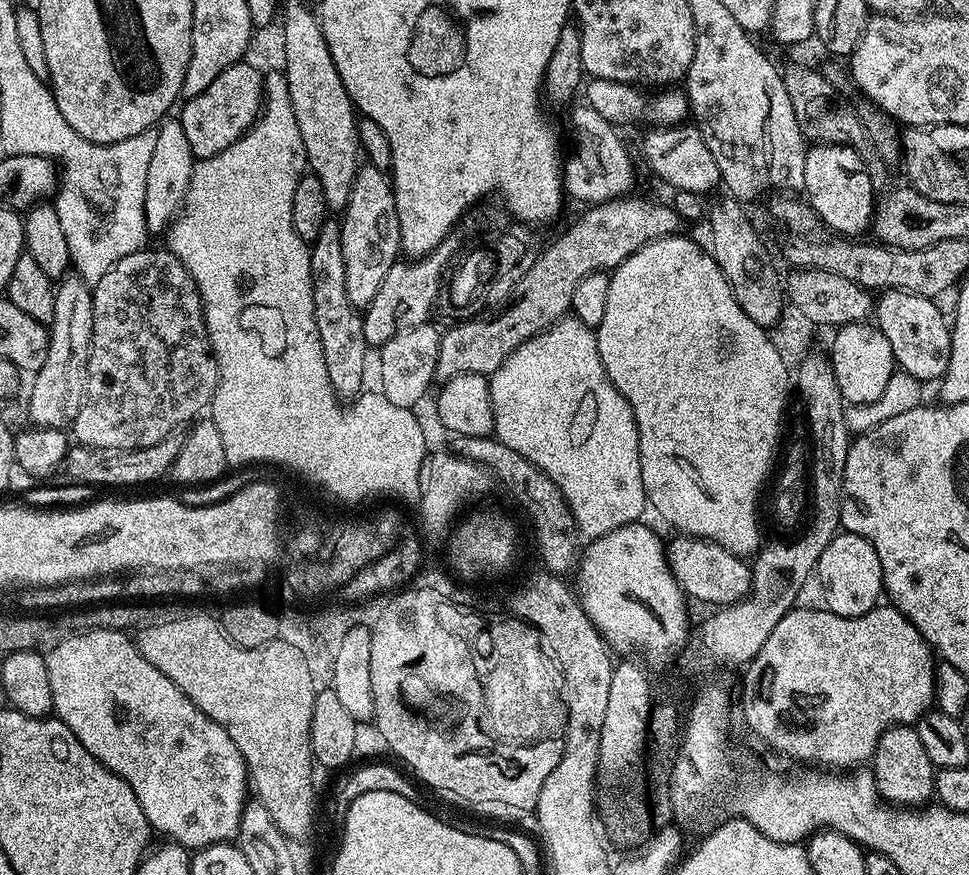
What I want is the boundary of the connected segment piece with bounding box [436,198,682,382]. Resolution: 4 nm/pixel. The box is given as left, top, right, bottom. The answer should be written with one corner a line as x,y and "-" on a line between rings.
621,198
619,200
608,200
604,204
594,204
583,209
584,213
577,218
576,222
540,257
533,259
524,276
517,282
508,297
506,303
499,310
491,314
481,314
467,319
461,319
453,323
449,332
445,331
440,338
440,349
438,350
438,366
436,375
441,381
447,382
452,376
458,374
482,374
491,377
493,372
514,354
518,346
522,346
530,338
534,338
540,332
544,332
555,324
557,320
563,320
569,315
574,290
578,290
578,282
595,272
608,272
614,270
630,254
642,250
655,240
661,240
667,236
677,235
678,226
682,221
677,216
673,207
667,203
655,204
652,200
632,200
633,198

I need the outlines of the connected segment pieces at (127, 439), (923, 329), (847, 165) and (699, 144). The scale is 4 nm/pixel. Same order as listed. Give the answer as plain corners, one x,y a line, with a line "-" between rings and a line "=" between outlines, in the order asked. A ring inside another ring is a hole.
145,246
139,252
126,254
126,258
122,258
122,262
118,262
110,271
102,274
102,282
98,282
92,288
94,330
92,331
90,354
88,355
86,394
78,414
70,425
70,432
75,443
85,448
119,448
123,450
154,446
162,438
171,436
177,430
180,430
180,427
183,429
189,422
195,421
203,413
200,411
203,408
205,411
211,405
212,395
216,393
216,387
220,381
220,368
216,364
216,356
212,352
212,347
208,341
208,331
204,325
204,307
200,301
194,278
190,278
186,266
182,266
182,262
173,252
169,252
163,247
160,247
161,249
152,247
=
902,290
879,293
874,304
874,323
882,334
886,334
886,342
890,342
892,358
899,371
921,382
943,377
952,353
950,324
936,304
939,303
935,299
=
813,143
811,147
808,148
808,153
806,154
806,178
804,179
803,191
808,192
806,195
807,203
812,205
813,210
820,215
820,220
827,226
831,228
833,233
839,234
844,238
860,238
860,236
865,231
869,231
870,225
872,223
872,218
874,215
874,199
872,200
872,195
874,195
874,189
872,183
870,182
870,174
868,173
868,165
866,163
865,157
861,153
857,152
854,148
847,148
841,144
818,144
=
681,122
675,126
656,126
644,136
644,160
648,168
664,184
669,184
670,189
677,192
690,191
707,194
715,184
721,183
718,162
714,162
714,154
710,154
710,146
702,138
702,134
691,123

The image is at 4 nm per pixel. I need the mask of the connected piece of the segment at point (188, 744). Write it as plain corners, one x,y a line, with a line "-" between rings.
109,628
79,632
54,646
46,659
55,719
72,731
74,738
90,750
102,767
126,781
159,835
161,832
164,838
189,850
237,839
242,810
250,796
250,777
238,746
234,746
234,738
230,738
214,718
202,714
158,666
150,666
129,633

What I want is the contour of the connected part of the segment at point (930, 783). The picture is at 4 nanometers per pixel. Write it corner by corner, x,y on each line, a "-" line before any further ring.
893,726
885,730
872,755
870,771
876,779
880,798
893,806
916,808
933,799
937,769
932,767
930,758
926,758
926,749
922,747
915,727

